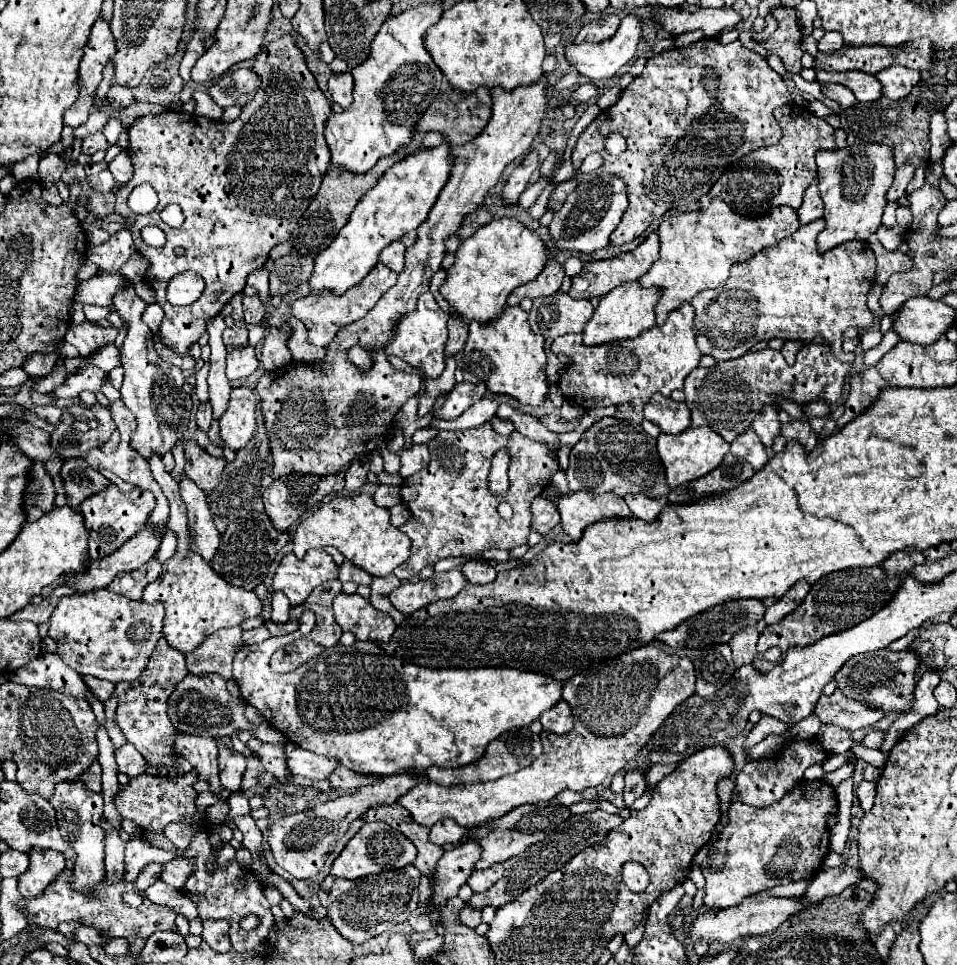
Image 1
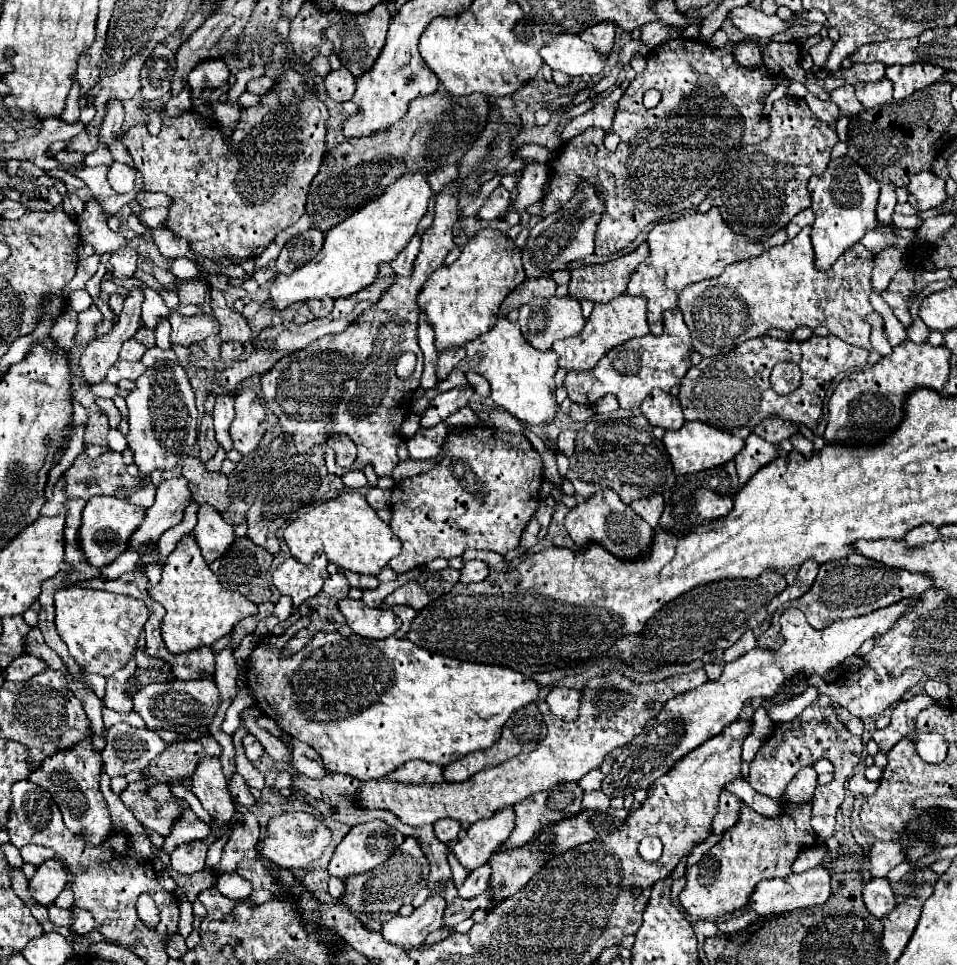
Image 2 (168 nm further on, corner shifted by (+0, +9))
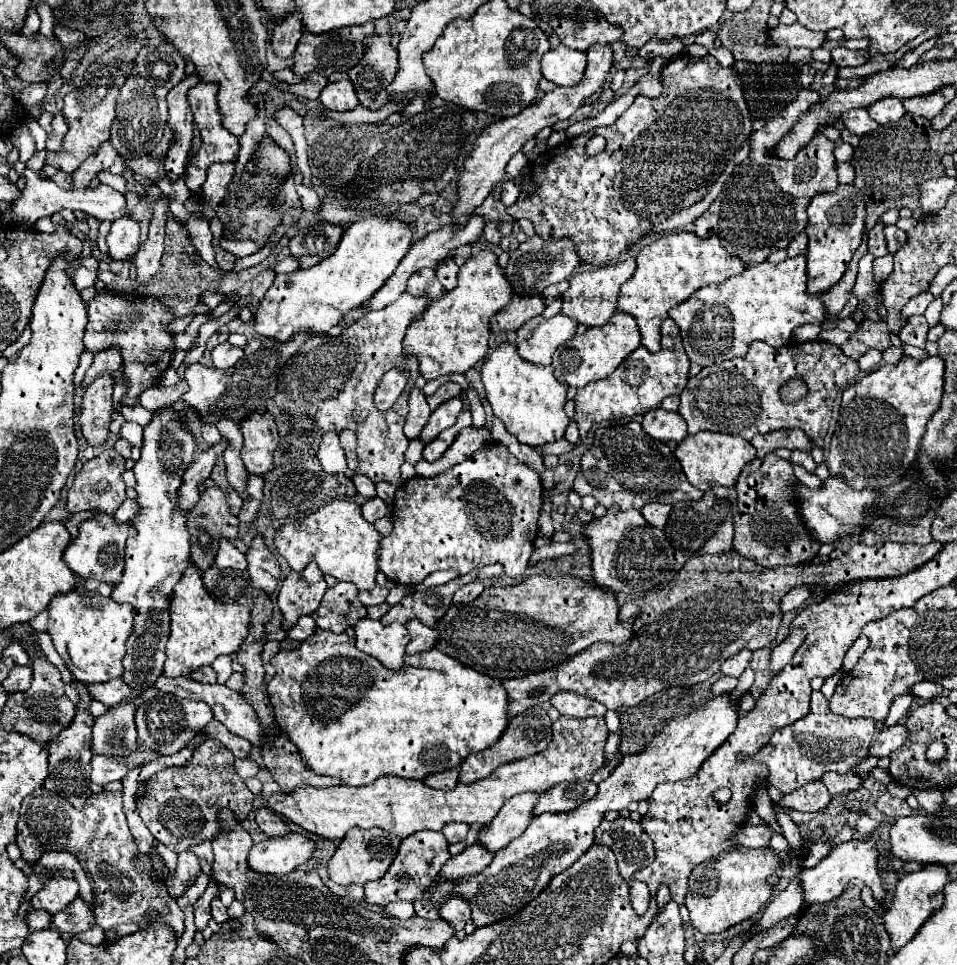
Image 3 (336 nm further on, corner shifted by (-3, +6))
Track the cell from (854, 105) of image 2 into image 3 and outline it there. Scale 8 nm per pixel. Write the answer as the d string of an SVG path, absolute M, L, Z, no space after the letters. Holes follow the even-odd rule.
M867 109L847 111L847 113L841 117L841 121L845 123L845 127L847 127L851 133L855 133L855 135L859 135L859 137L863 137L863 135L867 135L867 133L871 133L871 131L875 131L875 129L879 127L877 121L873 121L873 119L869 117Z

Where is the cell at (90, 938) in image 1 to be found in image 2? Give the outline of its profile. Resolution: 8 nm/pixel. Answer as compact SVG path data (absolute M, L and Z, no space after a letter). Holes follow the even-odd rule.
M54 904L48 906L48 916L50 916L50 920L52 920L56 926L66 926L66 928L70 928L70 924L74 922L74 914L72 914L70 910L56 908Z

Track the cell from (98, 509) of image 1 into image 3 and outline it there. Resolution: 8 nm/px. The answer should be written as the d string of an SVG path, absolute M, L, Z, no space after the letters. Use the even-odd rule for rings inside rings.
M99 513L95 519L91 521L83 521L79 527L79 537L73 539L65 551L63 551L63 561L67 563L67 567L77 573L83 579L97 579L97 581L105 581L111 585L117 585L121 581L123 575L123 551L125 551L125 541L135 535L133 527L129 527L127 523L117 525L113 515L105 515Z

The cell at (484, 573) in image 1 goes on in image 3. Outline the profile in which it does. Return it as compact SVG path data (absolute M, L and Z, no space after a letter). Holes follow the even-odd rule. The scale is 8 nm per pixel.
M473 579L471 583L467 583L465 587L461 587L461 589L455 593L453 603L457 603L457 605L471 603L471 601L475 601L475 599L481 595L481 591L483 591L483 583L481 583L481 579Z

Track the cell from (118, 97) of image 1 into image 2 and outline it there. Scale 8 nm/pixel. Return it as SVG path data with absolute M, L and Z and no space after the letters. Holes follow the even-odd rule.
M110 100L106 108L108 108L108 114L106 114L106 118L102 122L102 128L100 128L100 142L110 144L112 138L122 132L124 104L120 100Z

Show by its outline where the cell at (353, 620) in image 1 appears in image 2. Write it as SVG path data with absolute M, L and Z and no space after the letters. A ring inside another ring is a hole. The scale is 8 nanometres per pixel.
M342 598L338 602L338 608L352 632L364 638L386 638L400 628L400 620L398 616L394 616L392 610L370 608L362 600Z

